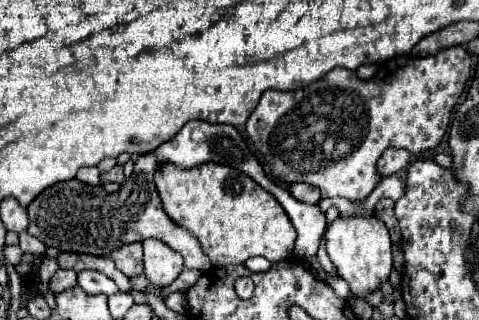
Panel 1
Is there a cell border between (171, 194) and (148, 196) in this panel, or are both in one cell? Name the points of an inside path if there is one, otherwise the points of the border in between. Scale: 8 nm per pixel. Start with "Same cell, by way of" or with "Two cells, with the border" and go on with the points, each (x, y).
Two cells, with the border (159, 163), (159, 166), (156, 168), (154, 182), (166, 214), (176, 224), (189, 230), (199, 240), (203, 251), (209, 256), (212, 263)

